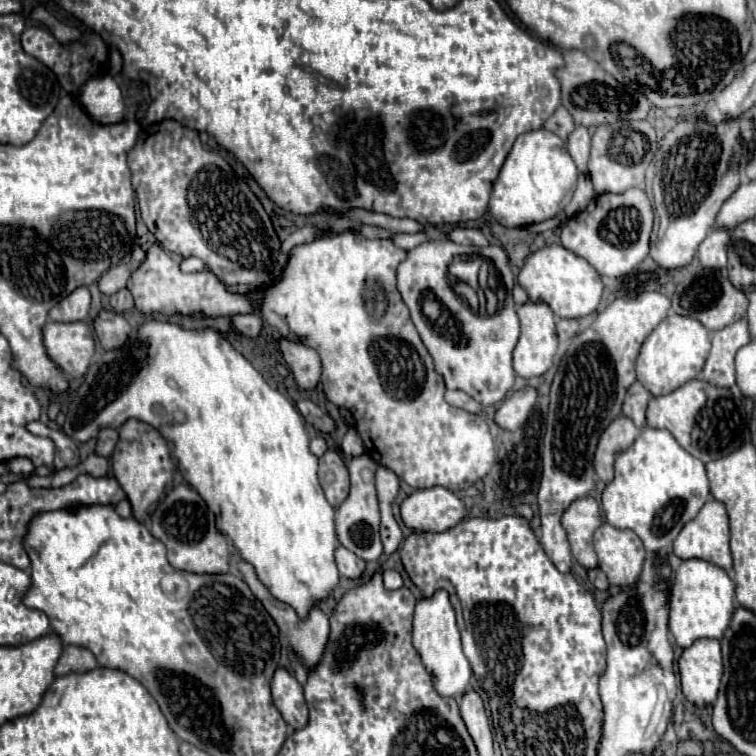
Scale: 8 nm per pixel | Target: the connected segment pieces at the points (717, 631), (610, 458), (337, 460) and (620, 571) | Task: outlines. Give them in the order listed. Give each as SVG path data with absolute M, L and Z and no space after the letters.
M703 559L683 561L675 571L669 595L669 631L675 635L677 645L691 647L691 643L701 637L721 639L735 611L733 597L735 583L721 567Z
M619 415L617 419L613 419L613 423L603 431L597 451L595 451L595 463L593 463L595 473L599 475L601 481L609 483L613 479L615 457L627 447L631 447L639 433L641 429L637 429L633 421L625 415Z
M327 451L319 459L319 479L325 489L325 497L337 509L349 495L349 473L337 451Z
M605 523L595 531L593 545L599 557L599 569L605 571L611 585L631 587L639 581L645 547L633 531L623 531Z

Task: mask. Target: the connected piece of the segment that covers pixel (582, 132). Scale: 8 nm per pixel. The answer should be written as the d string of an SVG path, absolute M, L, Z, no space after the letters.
M577 125L577 127L569 133L567 149L569 149L573 161L577 163L577 167L579 167L581 171L585 171L585 163L587 163L587 159L589 159L589 147L591 147L589 129L583 127L583 125Z

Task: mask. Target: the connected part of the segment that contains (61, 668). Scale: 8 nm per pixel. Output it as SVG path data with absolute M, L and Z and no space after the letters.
M67 645L63 649L63 655L55 667L55 675L67 675L67 673L85 673L97 667L97 659L95 655L85 649L85 647L77 647L77 645Z

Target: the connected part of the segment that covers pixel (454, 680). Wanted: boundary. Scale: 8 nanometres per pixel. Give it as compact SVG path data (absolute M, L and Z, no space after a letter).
M445 589L435 591L431 597L421 597L413 613L413 645L419 651L427 671L433 675L433 683L443 697L461 697L471 679L471 667L461 649L461 637L455 623L455 611Z

